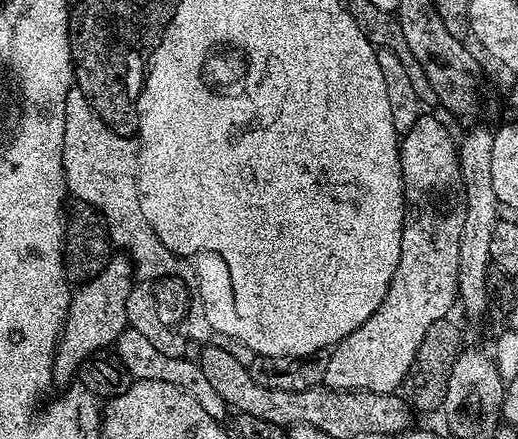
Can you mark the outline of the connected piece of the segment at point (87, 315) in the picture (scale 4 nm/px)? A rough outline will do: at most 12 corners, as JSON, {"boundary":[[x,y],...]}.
{"boundary":[[126,257],[67,310],[56,370],[66,376],[128,329]]}

